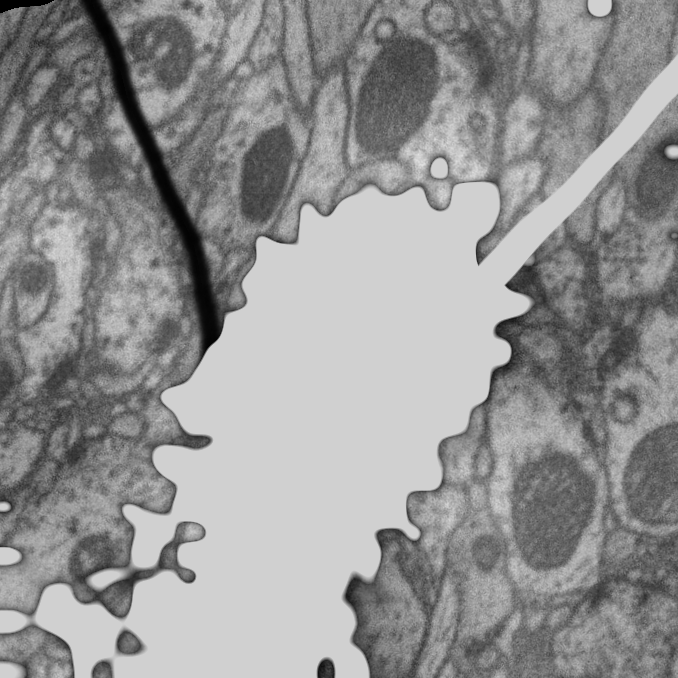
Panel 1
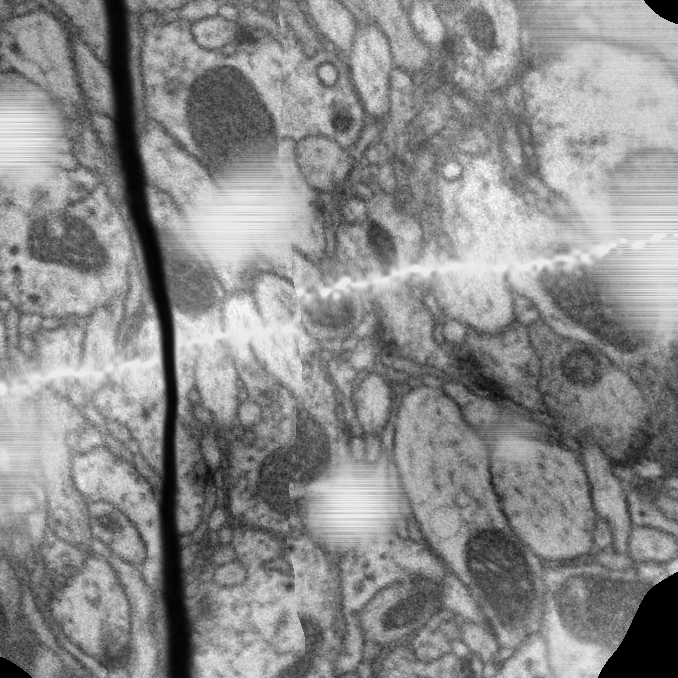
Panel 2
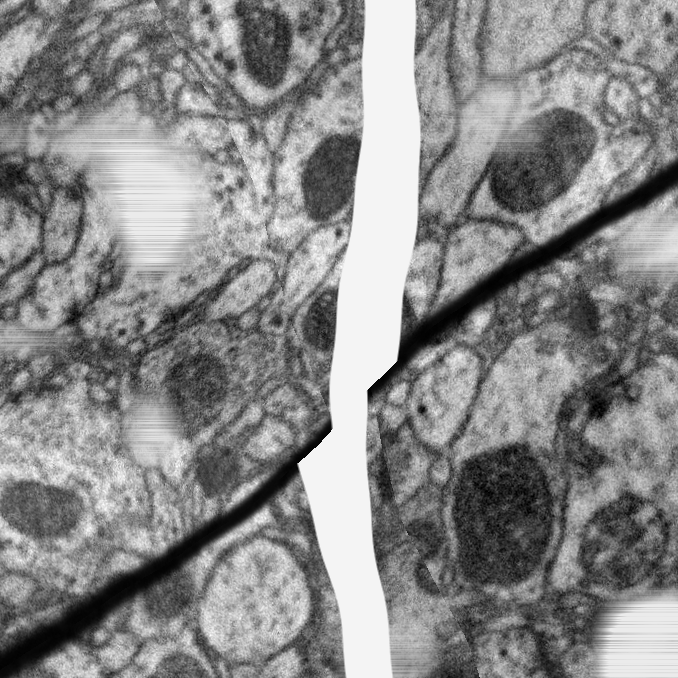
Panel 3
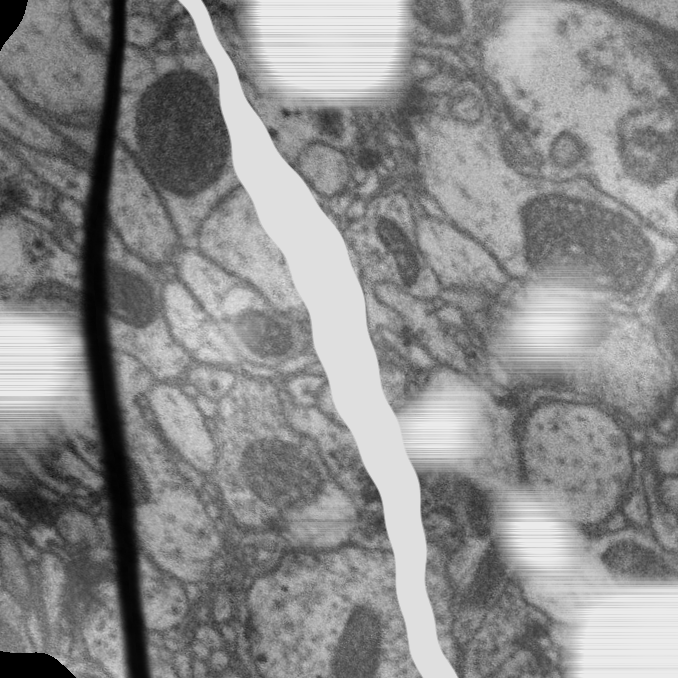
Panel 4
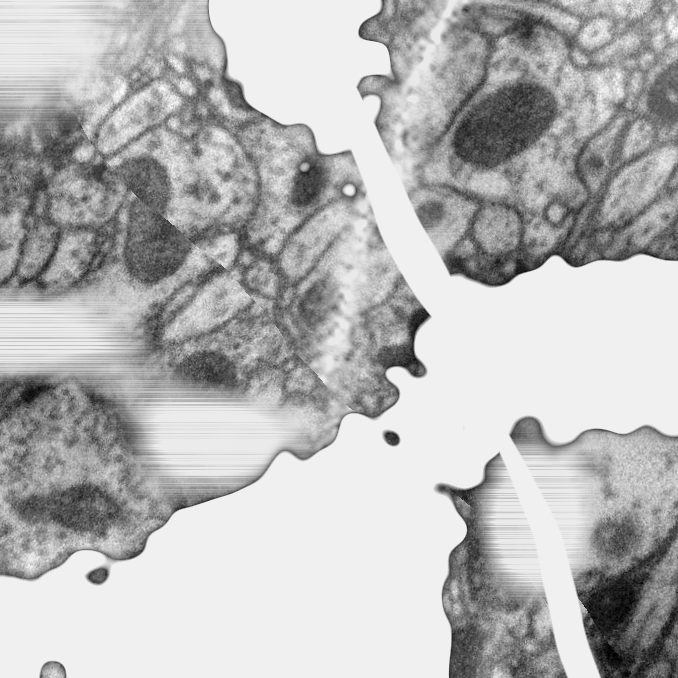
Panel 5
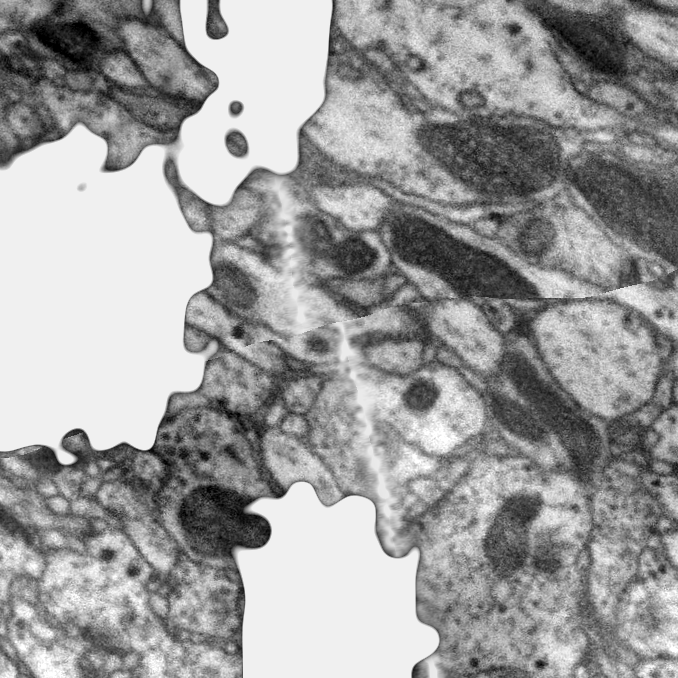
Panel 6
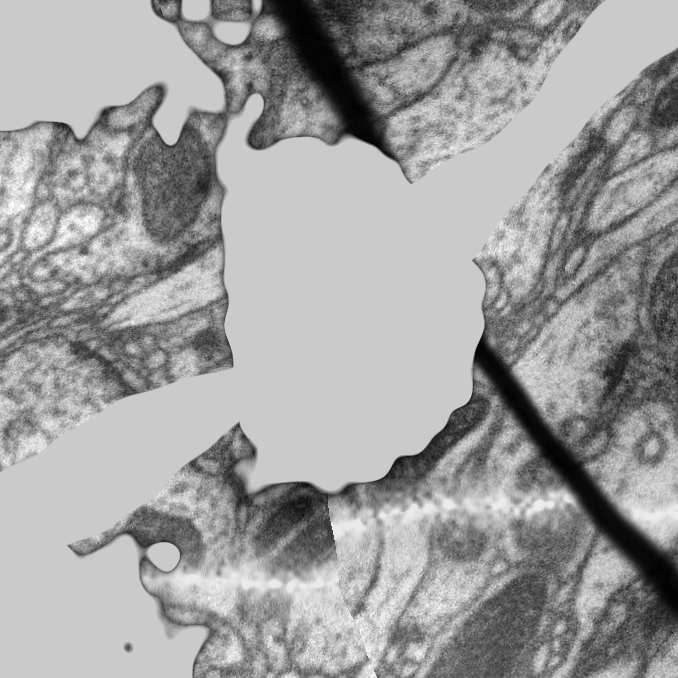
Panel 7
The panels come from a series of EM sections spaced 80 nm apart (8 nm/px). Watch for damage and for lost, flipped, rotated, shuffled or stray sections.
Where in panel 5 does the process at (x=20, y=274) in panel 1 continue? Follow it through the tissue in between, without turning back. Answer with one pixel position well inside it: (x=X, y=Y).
(x=39, y=244)

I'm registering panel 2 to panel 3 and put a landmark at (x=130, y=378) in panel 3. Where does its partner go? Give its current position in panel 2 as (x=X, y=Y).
(x=239, y=535)

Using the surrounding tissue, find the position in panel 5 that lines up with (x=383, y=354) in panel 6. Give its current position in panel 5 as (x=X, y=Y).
(x=302, y=398)

